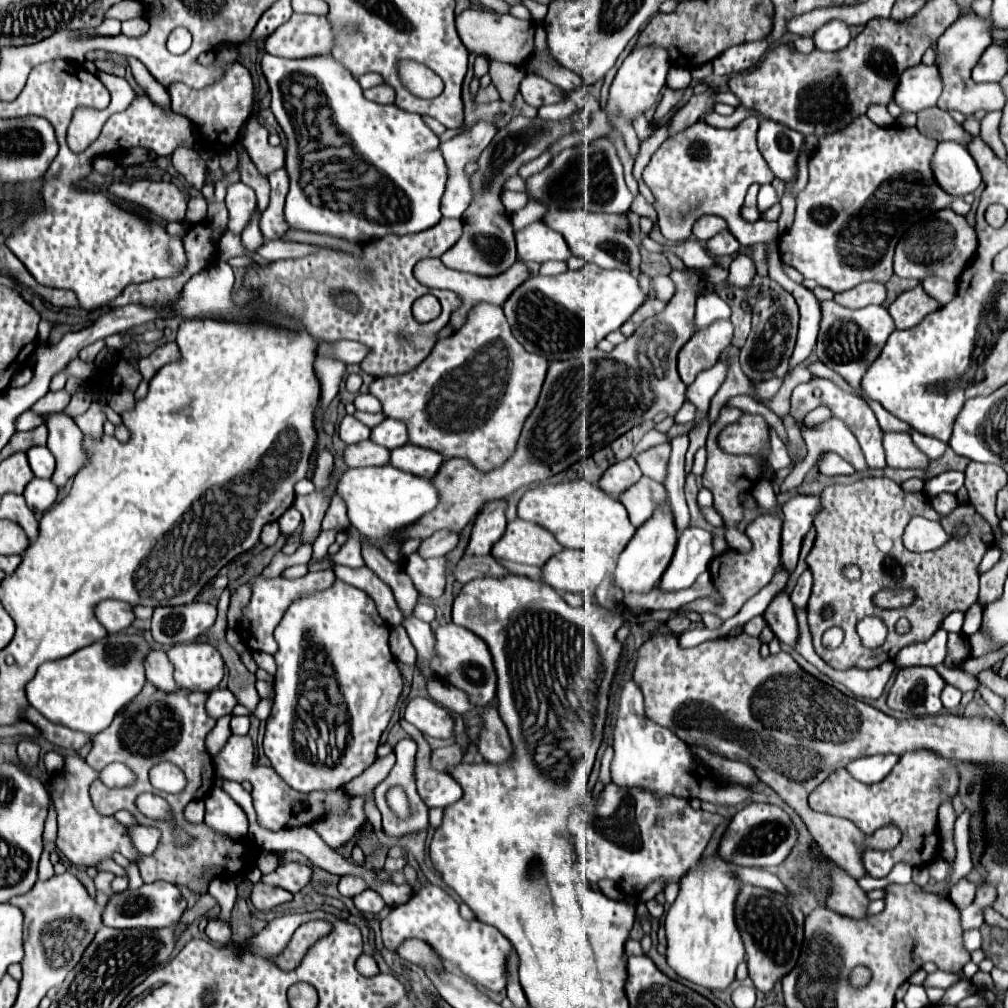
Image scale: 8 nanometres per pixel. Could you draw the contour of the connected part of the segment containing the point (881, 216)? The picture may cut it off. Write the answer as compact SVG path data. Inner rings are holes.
M856 117L852 125L818 139L818 149L810 155L808 185L796 195L796 217L792 227L778 237L778 249L784 265L794 267L806 279L816 279L818 285L834 293L848 291L864 281L886 283L892 277L894 247L902 233L922 217L950 207L952 197L934 181L930 159L936 141L924 137L916 127L880 127L868 117Z

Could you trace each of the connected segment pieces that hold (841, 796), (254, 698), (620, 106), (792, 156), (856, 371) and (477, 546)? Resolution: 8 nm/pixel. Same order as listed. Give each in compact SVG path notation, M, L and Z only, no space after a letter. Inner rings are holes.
M920 749L904 753L900 761L894 765L892 773L888 773L884 781L872 785L856 781L854 777L850 777L846 769L836 769L832 777L828 777L824 783L820 783L820 787L812 791L810 807L814 811L850 819L866 835L886 825L898 827L902 831L902 841L894 849L864 853L864 865L868 875L886 877L898 861L908 861L912 867L922 867L938 855L938 807L942 801L956 795L958 787L960 773L954 767L954 763L942 759L938 753Z
M220 641L220 645L214 645L214 649L220 651L226 667L228 667L228 689L234 693L238 703L246 705L250 711L256 709L260 697L256 693L256 677L244 667L238 653L228 645L228 641Z
M658 45L634 47L632 53L620 65L620 69L612 81L612 95L610 95L610 101L607 102L606 107L608 113L622 111L628 119L634 119L634 115L638 115L638 113L646 113L656 103L656 97L666 83L668 69L670 69L668 53L664 53L664 49L660 49Z
M760 121L758 149L778 179L784 183L796 177L796 159L804 137L776 121Z
M824 301L816 355L826 367L842 375L852 387L860 389L860 377L866 373L868 365L874 363L874 359L880 355L886 339L894 329L896 327L886 307L868 305L864 309L848 309L838 305L836 301Z
M492 501L480 509L478 517L474 517L472 537L466 553L470 555L488 555L492 545L506 531L506 501Z

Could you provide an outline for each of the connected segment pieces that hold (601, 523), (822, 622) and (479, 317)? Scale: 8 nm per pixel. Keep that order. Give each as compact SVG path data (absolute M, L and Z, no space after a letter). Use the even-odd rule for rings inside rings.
M586 479L566 481L558 485L538 485L526 491L518 505L518 517L546 527L562 547L596 547L606 551L610 557L618 557L636 531L628 521L626 507Z
M880 477L860 479L852 485L830 485L820 495L820 511L814 517L816 525L816 541L806 557L808 567L814 575L814 587L808 601L808 623L814 641L816 653L834 669L872 669L890 661L896 653L910 645L928 641L930 635L938 631L944 617L952 611L966 611L978 599L978 563L994 543L994 535L990 525L982 519L982 515L970 505L958 505L950 515L942 517L930 505L930 499L924 493L906 493L896 481ZM914 515L922 515L930 521L940 521L944 531L950 533L950 539L928 553L912 553L902 545L904 527L910 523ZM956 525L966 525L968 533L964 537L952 537ZM848 563L861 568L858 581L848 581L842 577L840 569ZM908 587L914 591L914 601L904 611L882 611L874 605L874 595L880 589L896 589ZM832 605L834 615L830 619L822 619L822 607ZM864 615L876 615L882 621L888 621L888 643L878 649L866 649L860 643L856 633L856 623ZM906 617L910 621L910 631L900 635L896 633L896 621ZM832 625L842 627L844 641L838 649L826 651L820 643L822 633Z
M482 303L468 313L464 327L454 331L450 337L444 337L444 341L438 341L432 353L420 365L416 365L416 369L396 377L374 379L368 391L378 397L386 417L404 421L408 425L408 443L438 451L444 455L444 459L468 459L476 469L490 471L512 457L524 421L540 397L546 371L548 361L536 353L528 353L512 337L502 307Z

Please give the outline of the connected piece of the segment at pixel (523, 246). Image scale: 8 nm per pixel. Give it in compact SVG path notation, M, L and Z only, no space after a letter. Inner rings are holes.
M534 221L516 233L518 257L522 261L566 261L572 251L568 249L564 237L544 225L542 221Z

